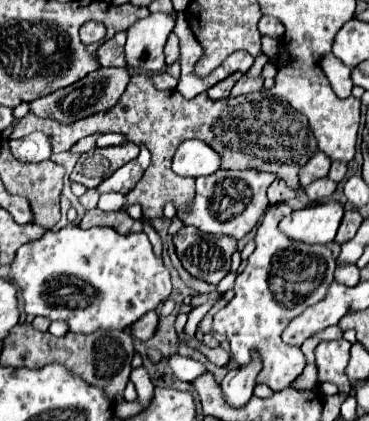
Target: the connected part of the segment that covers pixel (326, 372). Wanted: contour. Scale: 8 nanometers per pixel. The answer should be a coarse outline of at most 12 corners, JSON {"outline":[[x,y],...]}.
{"outline":[[319,343],[315,349],[319,381],[333,381],[341,393],[351,387],[345,377],[351,343]]}

